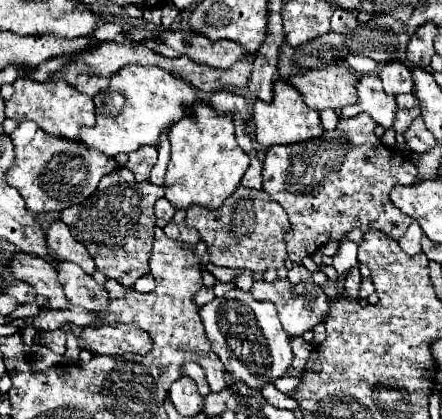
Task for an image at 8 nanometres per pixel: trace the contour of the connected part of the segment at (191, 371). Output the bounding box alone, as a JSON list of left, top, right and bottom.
[183,364,209,396]

